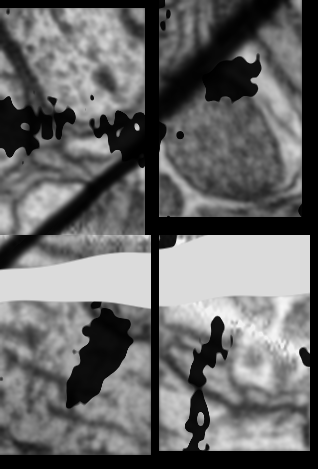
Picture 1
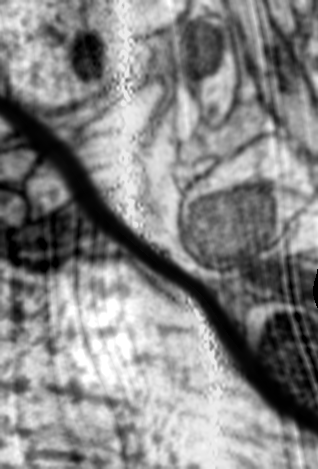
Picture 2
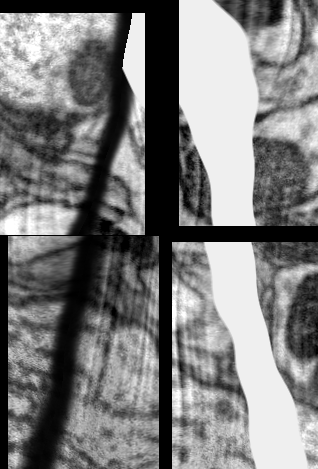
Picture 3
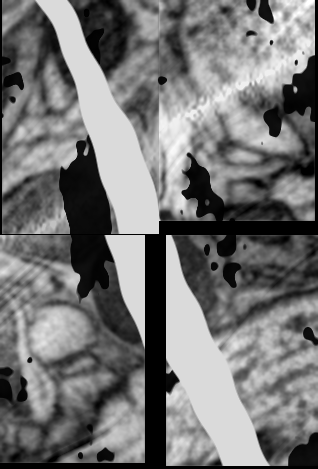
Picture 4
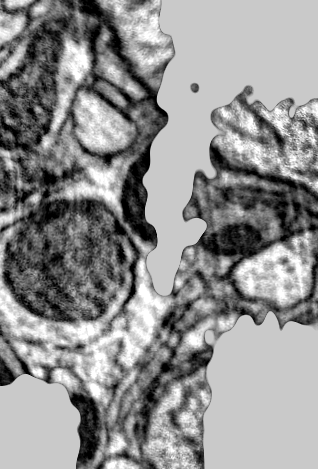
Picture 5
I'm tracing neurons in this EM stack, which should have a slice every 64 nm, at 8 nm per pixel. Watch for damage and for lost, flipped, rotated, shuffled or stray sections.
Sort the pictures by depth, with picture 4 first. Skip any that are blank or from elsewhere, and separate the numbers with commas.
4, 5, 1, 2, 3

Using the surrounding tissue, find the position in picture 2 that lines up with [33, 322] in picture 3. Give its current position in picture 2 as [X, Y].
[43, 285]

